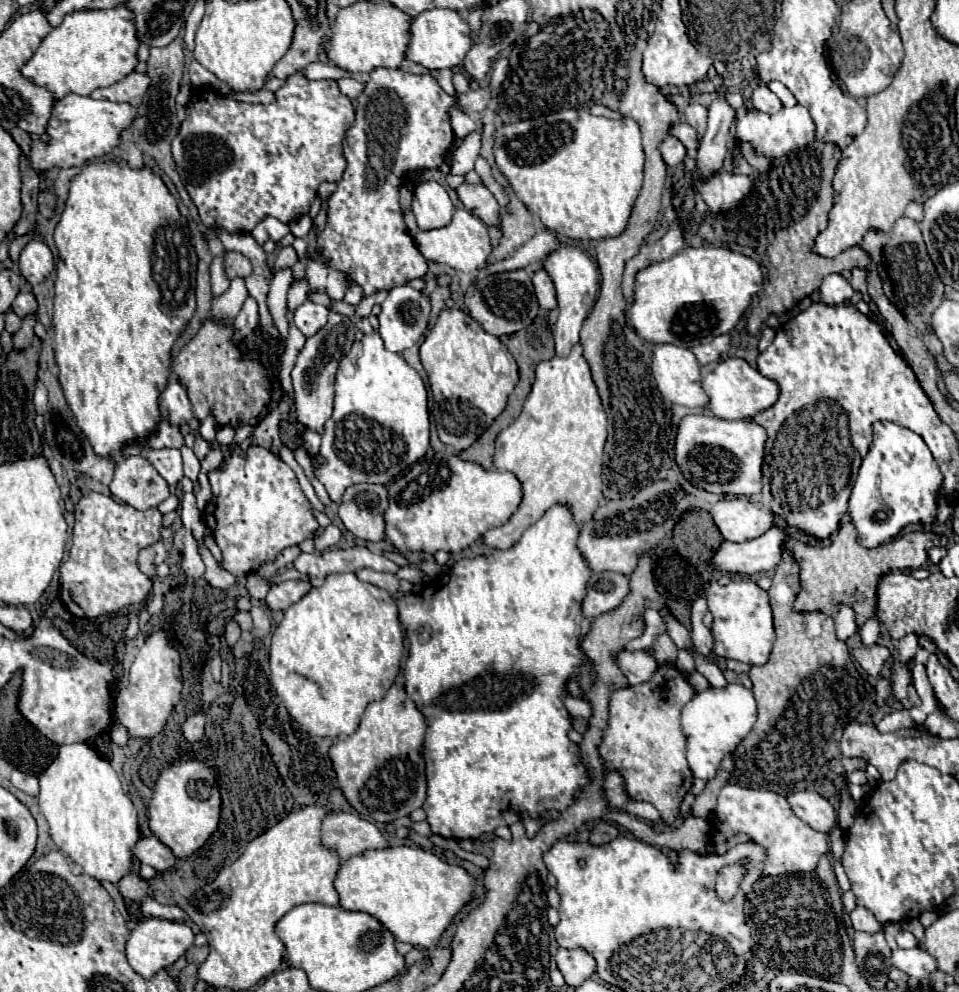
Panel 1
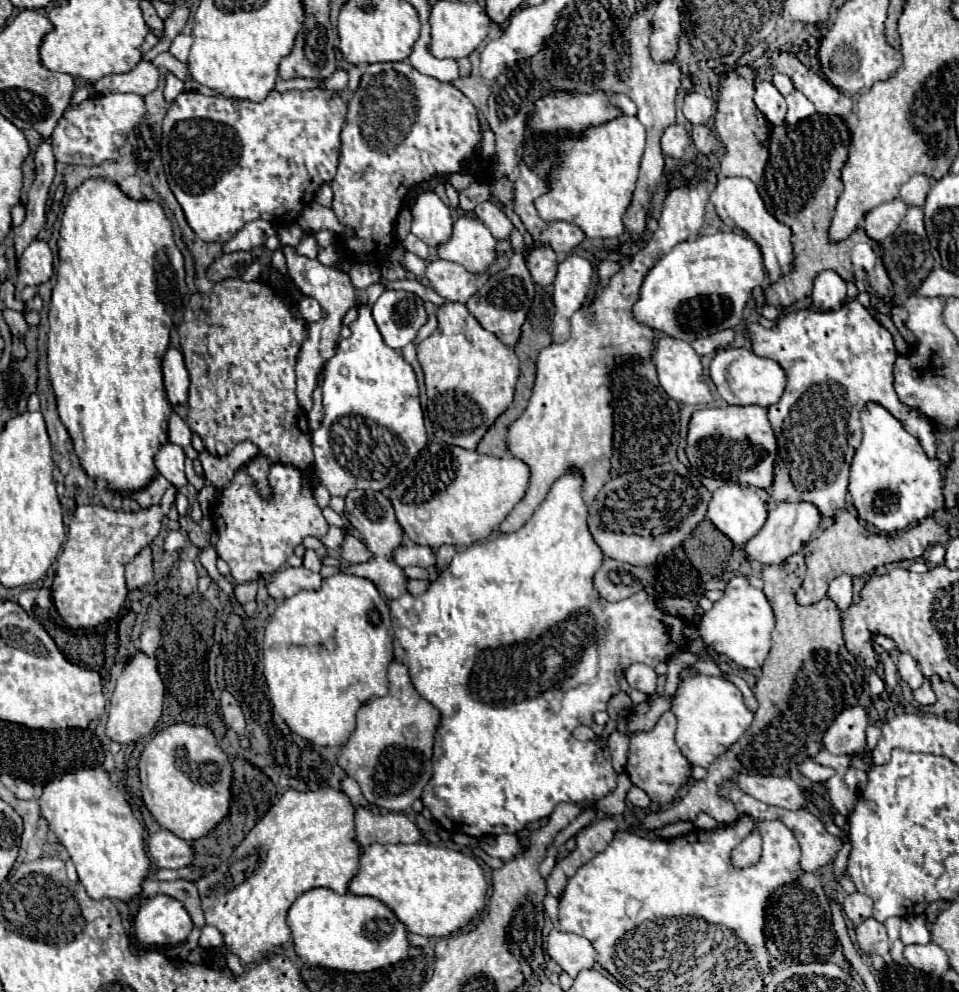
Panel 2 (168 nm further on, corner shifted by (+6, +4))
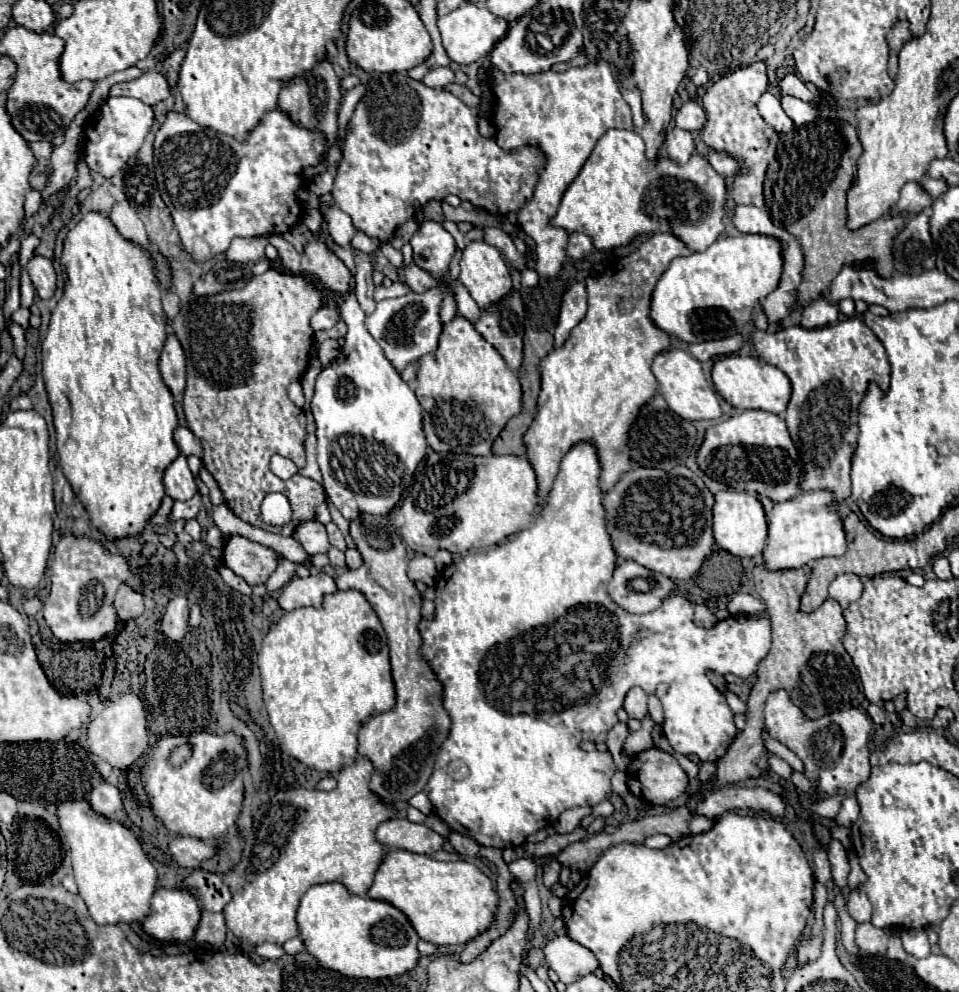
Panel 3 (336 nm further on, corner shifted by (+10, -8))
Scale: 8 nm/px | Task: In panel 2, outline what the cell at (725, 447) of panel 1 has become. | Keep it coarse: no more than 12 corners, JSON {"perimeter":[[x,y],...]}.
{"perimeter":[[760,406],[696,410],[700,474],[770,488],[776,438]]}

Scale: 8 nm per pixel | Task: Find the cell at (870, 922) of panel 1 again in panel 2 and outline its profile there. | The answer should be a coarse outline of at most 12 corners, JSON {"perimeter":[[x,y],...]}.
{"perimeter":[[854,892],[844,898],[844,914],[858,926],[872,916],[872,900]]}

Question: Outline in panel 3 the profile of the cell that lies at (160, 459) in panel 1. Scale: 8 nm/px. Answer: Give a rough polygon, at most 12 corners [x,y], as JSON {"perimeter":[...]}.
{"perimeter":[[178,456],[164,472],[166,494],[190,500],[196,492],[186,456]]}

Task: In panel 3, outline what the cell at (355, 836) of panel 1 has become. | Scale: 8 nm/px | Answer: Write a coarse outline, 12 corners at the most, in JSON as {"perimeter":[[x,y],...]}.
{"perimeter":[[408,818],[386,820],[376,838],[388,848],[434,854],[447,840]]}

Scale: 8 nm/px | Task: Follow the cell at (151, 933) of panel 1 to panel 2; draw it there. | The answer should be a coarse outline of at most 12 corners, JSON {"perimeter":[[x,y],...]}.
{"perimeter":[[170,896],[146,900],[134,918],[144,948],[182,944],[192,932]]}

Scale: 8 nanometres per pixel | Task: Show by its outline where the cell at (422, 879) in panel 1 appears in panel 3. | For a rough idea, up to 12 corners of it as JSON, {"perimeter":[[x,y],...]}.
{"perimeter":[[386,854],[368,896],[436,946],[490,928],[498,894],[466,860]]}

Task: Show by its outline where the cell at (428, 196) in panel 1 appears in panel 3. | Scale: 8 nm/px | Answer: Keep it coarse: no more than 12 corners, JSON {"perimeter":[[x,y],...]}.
{"perimeter":[[426,220],[410,240],[414,264],[434,278],[448,274],[456,242]]}

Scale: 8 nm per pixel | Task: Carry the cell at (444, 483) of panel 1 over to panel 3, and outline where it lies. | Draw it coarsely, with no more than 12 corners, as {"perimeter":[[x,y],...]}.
{"perimeter":[[430,452],[394,524],[434,556],[528,528],[526,458]]}

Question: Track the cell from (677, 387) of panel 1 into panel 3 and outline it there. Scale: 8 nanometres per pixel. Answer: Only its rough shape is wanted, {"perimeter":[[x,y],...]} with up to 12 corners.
{"perimeter":[[684,350],[656,356],[658,390],[684,420],[720,418],[702,366]]}

